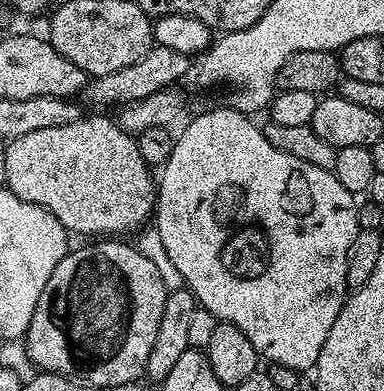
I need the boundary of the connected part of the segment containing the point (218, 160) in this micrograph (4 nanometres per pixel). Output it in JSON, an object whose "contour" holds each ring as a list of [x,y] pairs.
{"contour":[[[232,108],[225,110],[209,110],[198,118],[193,118],[185,126],[181,135],[177,134],[173,143],[173,151],[164,165],[160,167],[159,181],[155,186],[155,229],[163,239],[163,248],[167,248],[167,256],[171,256],[171,264],[183,276],[185,286],[195,295],[200,309],[211,312],[218,322],[235,324],[251,340],[251,348],[266,363],[274,366],[286,366],[298,372],[312,371],[319,360],[319,351],[323,349],[323,340],[327,340],[327,332],[331,332],[331,324],[335,324],[335,316],[343,308],[347,297],[347,260],[349,249],[355,240],[357,231],[357,202],[343,184],[333,175],[332,170],[315,168],[296,156],[287,156],[287,152],[279,152],[263,136],[261,126],[253,123],[252,117],[240,114]]]}

